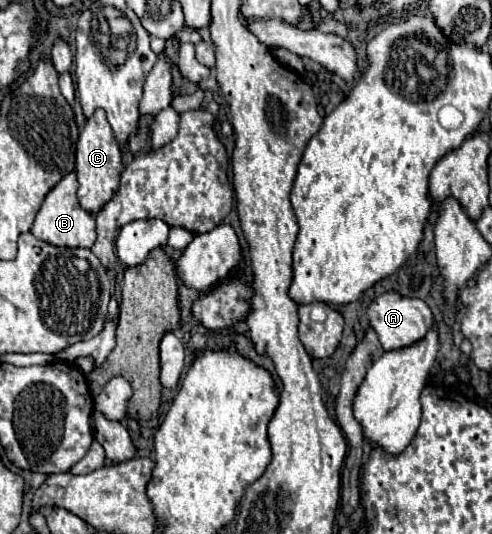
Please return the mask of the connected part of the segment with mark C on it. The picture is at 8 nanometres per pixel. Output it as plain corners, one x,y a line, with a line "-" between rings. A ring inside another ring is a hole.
98,109
86,123
86,127
80,133
78,147
76,147
76,175
78,175
78,201
80,207
92,215
96,215
118,191
120,173
122,173
122,153
118,147
118,141
114,139
112,127
106,119
106,113

